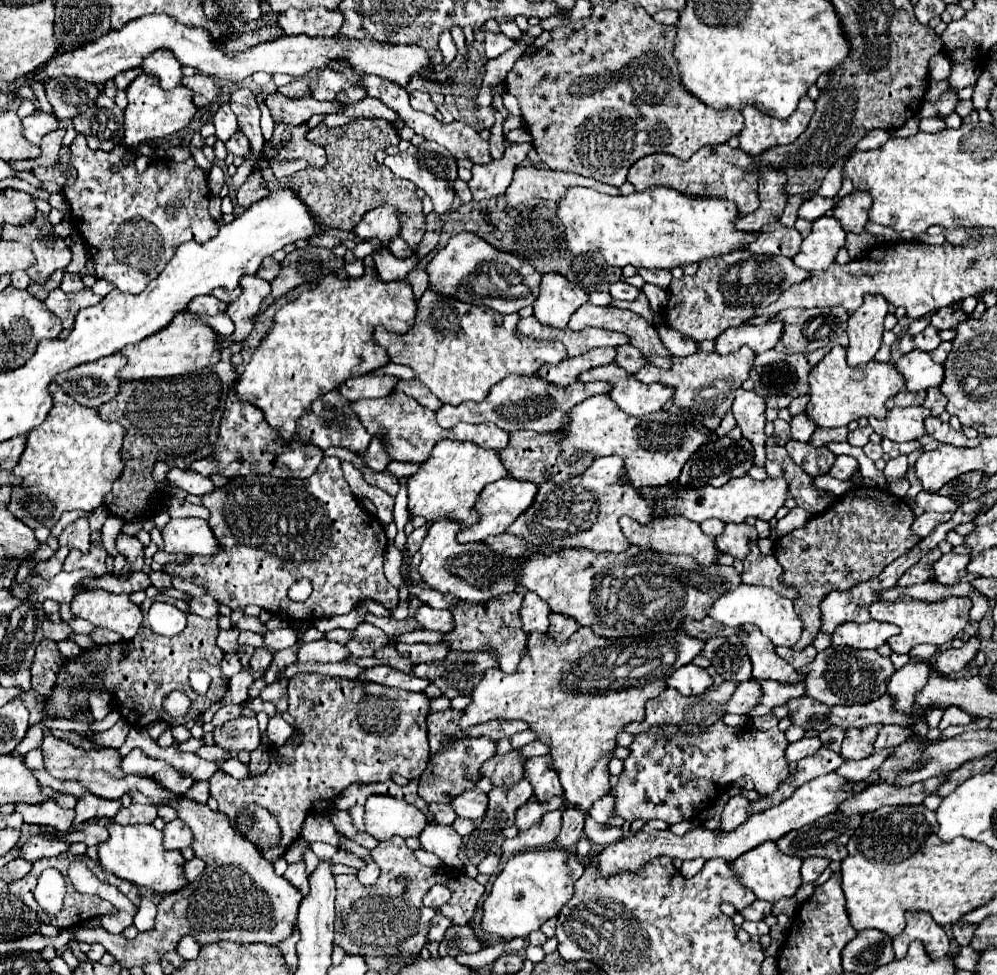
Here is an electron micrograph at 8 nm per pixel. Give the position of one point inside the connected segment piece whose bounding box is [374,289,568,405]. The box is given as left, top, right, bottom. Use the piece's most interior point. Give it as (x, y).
(458, 350)

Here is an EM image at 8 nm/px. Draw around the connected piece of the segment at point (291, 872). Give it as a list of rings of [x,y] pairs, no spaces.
[[[296,863],[296,865],[290,865],[284,873],[284,879],[290,881],[294,887],[298,887],[298,891],[302,891],[302,895],[306,897],[310,893],[310,887],[308,887],[308,877],[306,877],[306,867],[304,863]]]

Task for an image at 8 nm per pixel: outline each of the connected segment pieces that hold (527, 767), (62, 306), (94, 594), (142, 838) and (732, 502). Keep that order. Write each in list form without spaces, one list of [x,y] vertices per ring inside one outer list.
[[[530,757],[524,763],[524,779],[532,783],[534,787],[534,797],[538,803],[546,803],[552,797],[562,797],[564,794],[563,787],[560,785],[558,773],[554,769],[548,769],[550,757]]]
[[[52,289],[44,301],[44,305],[62,321],[62,333],[58,337],[68,337],[72,325],[74,325],[74,317],[80,309],[96,305],[102,297],[94,295],[90,289],[78,291],[78,293],[64,293],[60,289]]]
[[[102,589],[76,593],[72,599],[72,615],[90,621],[94,627],[116,631],[126,641],[130,641],[142,625],[140,607],[134,605],[128,595],[116,595]]]
[[[108,823],[106,825],[110,837],[108,841],[98,843],[98,861],[104,867],[104,871],[114,873],[120,879],[126,879],[130,883],[138,883],[144,887],[150,887],[156,893],[172,893],[182,887],[186,887],[186,879],[182,875],[184,857],[180,851],[168,851],[162,845],[162,831],[156,831],[154,825],[118,825]]]
[[[750,475],[730,479],[722,487],[712,487],[712,485],[698,487],[698,489],[684,487],[684,497],[670,483],[662,485],[662,487],[642,487],[638,491],[646,499],[646,503],[650,503],[652,517],[686,517],[696,523],[702,523],[710,517],[716,517],[724,523],[742,523],[746,517],[758,517],[762,521],[770,521],[788,497],[788,487],[786,487],[784,479],[756,481]]]

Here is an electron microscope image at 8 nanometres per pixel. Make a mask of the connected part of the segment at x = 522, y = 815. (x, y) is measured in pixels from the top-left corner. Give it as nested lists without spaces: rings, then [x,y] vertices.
[[[534,801],[522,805],[516,811],[516,827],[520,831],[526,831],[528,827],[534,827],[534,823],[538,823],[538,819],[540,819],[540,805],[538,805],[538,811],[536,811],[536,803]]]

